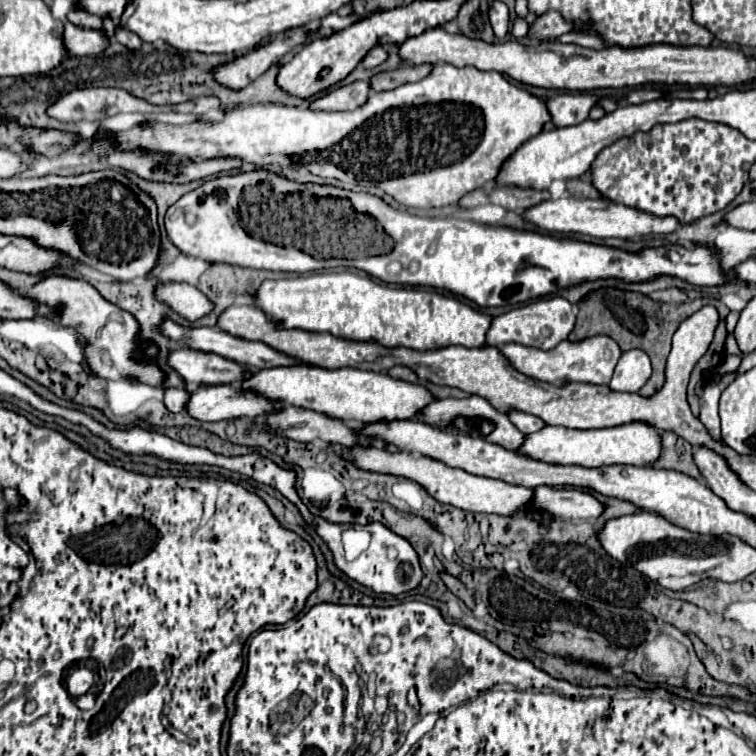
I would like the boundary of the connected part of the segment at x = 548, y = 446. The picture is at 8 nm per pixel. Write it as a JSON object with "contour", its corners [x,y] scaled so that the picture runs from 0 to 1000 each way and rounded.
{"contour":[[[829,560],[824,565],[806,567],[747,567],[729,565],[702,573],[694,578],[687,599],[734,615],[769,615],[769,618],[798,618],[798,615],[840,615],[840,618],[864,618],[864,612],[877,602],[877,591],[872,591],[874,570],[869,565],[856,565],[856,560]]]}

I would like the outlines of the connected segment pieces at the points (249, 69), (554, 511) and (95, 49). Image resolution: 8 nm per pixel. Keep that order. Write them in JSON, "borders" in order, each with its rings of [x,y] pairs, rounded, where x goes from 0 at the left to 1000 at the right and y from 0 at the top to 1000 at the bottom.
{"borders":[[[[401,36],[369,44],[356,60],[335,65],[308,83],[284,91],[284,104],[303,118],[321,118],[348,99],[361,83],[372,81],[385,65],[393,65],[398,57],[403,57],[403,52],[406,41]]],[[[716,642],[708,644],[705,652],[705,671],[731,681],[734,687],[763,689],[776,684],[795,684],[800,676],[800,668],[771,647],[731,647]]],[[[86,28],[86,62],[94,73],[131,73],[144,62],[144,52],[136,38],[120,41]]]]}

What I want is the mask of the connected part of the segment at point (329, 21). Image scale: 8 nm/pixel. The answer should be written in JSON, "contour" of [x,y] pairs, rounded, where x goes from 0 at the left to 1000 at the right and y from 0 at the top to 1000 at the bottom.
{"contour":[[[438,17],[438,20],[433,20],[433,22],[427,22],[425,28],[422,28],[422,46],[425,49],[435,49],[438,44],[443,44],[443,41],[451,41],[451,38],[459,38],[462,33],[467,33],[470,28],[475,28],[478,22],[475,20],[459,20],[459,22],[448,22],[446,17]]]}

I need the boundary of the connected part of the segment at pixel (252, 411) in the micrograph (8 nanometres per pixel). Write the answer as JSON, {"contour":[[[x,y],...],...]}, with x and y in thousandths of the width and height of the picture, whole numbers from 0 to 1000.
{"contour":[[[313,507],[279,509],[253,517],[247,533],[250,549],[263,557],[306,557],[313,552],[340,554],[353,544],[369,544],[364,533],[353,533],[348,522],[332,522],[332,517],[316,517]]]}

